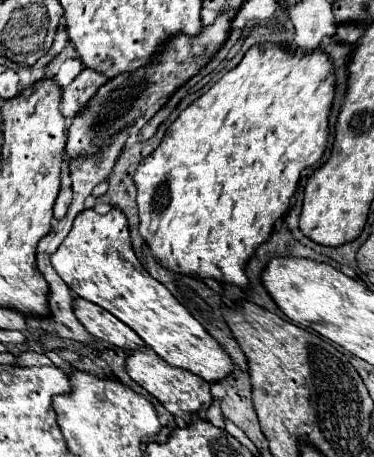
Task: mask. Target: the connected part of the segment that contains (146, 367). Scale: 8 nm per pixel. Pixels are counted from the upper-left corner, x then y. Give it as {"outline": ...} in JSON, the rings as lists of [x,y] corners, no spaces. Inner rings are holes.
{"outline":[[[151,349],[131,353],[127,359],[127,373],[137,385],[141,385],[147,393],[151,393],[175,417],[191,415],[197,411],[207,411],[209,405],[213,403],[209,383],[205,379],[201,379],[189,371],[183,371],[179,367],[171,367],[165,359],[157,357],[157,353],[153,353]]]}

